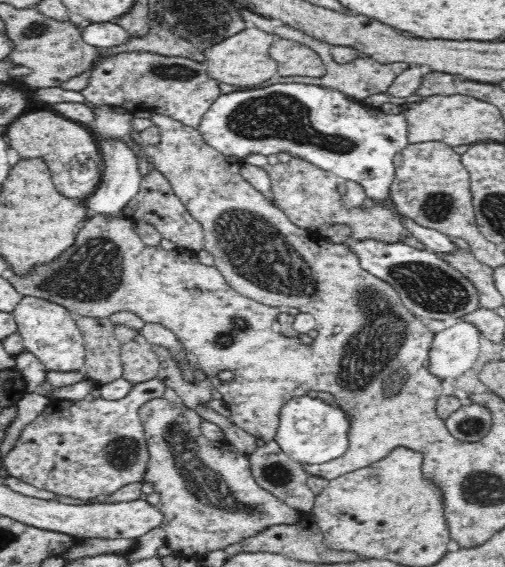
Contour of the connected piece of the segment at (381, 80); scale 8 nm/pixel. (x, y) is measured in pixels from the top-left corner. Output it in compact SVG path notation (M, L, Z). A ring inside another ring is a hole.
M278 27L274 31L276 35L280 35L281 38L287 40L294 40L300 42L301 44L311 47L316 53L318 53L323 59L326 71L322 77L313 78L313 77L302 77L302 76L288 76L282 77L278 72L274 77L271 77L268 81L255 85L252 88L263 89L274 84L281 83L303 83L304 85L316 85L322 86L324 88L330 88L330 90L336 90L342 92L345 96L353 98L355 101L361 101L365 97L370 97L370 95L376 95L376 93L384 93L390 84L405 70L408 69L408 63L391 63L391 64L382 64L378 61L368 57L368 58L358 58L352 60L351 62L345 64L338 64L333 60L333 55L330 54L328 48L330 47L329 43L320 41L316 38L312 38L309 35L306 35L304 31L294 29L293 27Z

